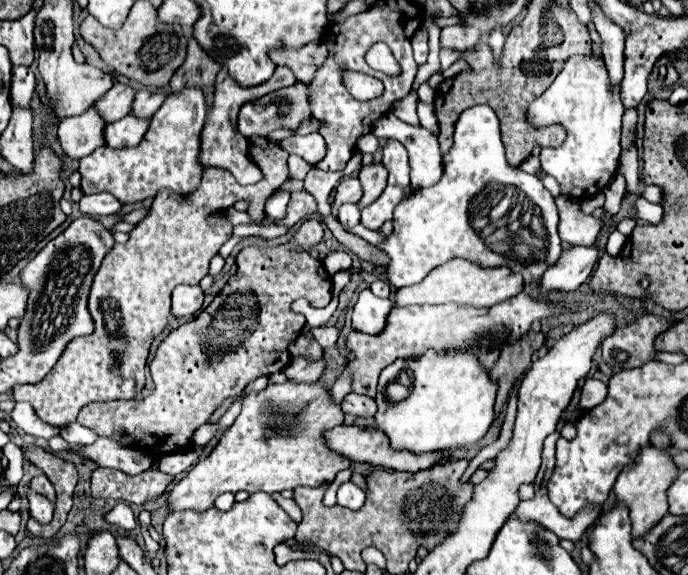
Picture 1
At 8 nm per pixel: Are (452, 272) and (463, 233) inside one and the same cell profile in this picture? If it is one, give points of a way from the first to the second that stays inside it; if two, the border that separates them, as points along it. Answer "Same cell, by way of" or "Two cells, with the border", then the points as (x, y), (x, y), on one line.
Two cells, with the border (425, 277), (434, 268), (443, 266), (453, 259), (464, 259), (482, 268)

